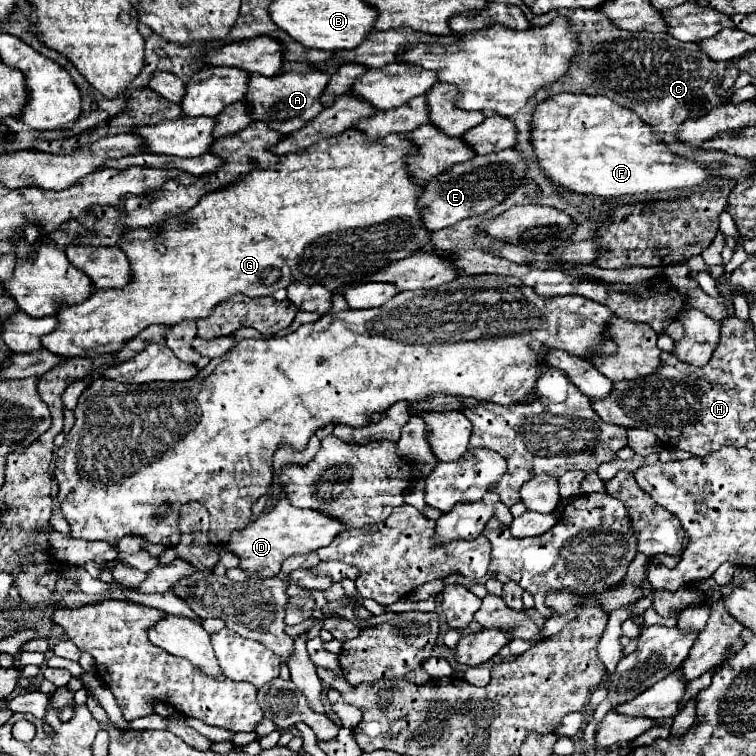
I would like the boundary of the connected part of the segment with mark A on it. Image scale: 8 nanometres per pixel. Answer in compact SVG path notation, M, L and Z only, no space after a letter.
M284 62L282 72L278 76L266 78L260 74L250 76L250 92L246 92L246 104L250 118L256 122L268 124L268 128L274 128L280 134L290 134L298 128L302 128L306 122L310 122L318 112L322 112L320 104L320 94L326 88L328 74L316 70L310 64L300 64L300 62Z

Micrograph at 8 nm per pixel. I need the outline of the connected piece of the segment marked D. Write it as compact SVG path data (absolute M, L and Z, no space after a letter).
M278 498L278 502L264 514L260 514L256 520L252 520L246 528L240 532L230 534L230 540L222 546L226 552L232 552L240 558L238 568L242 568L248 578L274 578L280 574L282 562L294 554L310 554L318 548L328 546L334 536L344 532L346 526L338 520L324 516L322 512L314 510L302 510L294 508L288 498Z

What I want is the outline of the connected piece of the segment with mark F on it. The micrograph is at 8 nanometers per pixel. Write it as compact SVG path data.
M556 94L556 96L550 96L546 98L544 102L540 102L534 112L532 112L532 122L530 122L530 142L534 146L534 154L536 154L536 160L538 160L538 166L540 170L544 172L544 176L560 186L560 188L566 188L574 194L596 194L596 196L604 196L604 198L614 198L614 196L624 196L624 194L642 194L642 192L662 192L662 190L680 190L680 188L692 188L704 180L708 180L712 174L712 170L716 166L702 166L702 164L696 164L696 162L690 162L690 160L684 160L676 154L672 154L664 144L658 142L658 136L652 132L652 128L648 124L642 124L642 120L628 108L622 108L618 104L614 104L612 100L608 100L606 96L588 96L588 94Z

